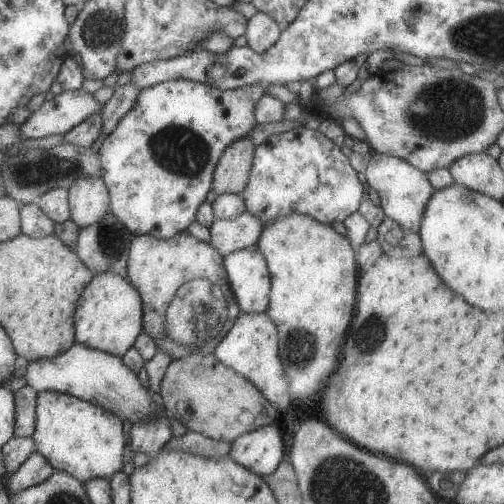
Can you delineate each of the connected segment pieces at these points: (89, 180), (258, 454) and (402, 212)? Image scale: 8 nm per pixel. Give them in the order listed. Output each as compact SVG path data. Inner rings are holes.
M100 176L78 178L68 192L71 220L79 228L90 226L111 212L108 188Z
M264 426L238 436L229 454L232 460L263 478L273 474L282 463L284 440L276 426Z
M371 150L371 160L365 174L367 187L377 191L380 196L380 206L386 217L398 222L403 228L418 233L422 212L426 210L426 204L435 190L428 181L426 173L418 171L418 168L414 168L406 160Z

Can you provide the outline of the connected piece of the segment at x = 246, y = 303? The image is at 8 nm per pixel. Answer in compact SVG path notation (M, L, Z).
M257 245L223 258L228 281L241 313L266 313L272 290L268 262Z

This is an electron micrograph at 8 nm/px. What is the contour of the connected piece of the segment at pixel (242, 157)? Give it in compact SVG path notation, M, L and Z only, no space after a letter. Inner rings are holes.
M249 137L234 140L222 156L214 170L212 189L217 195L225 193L242 194L252 162L255 146Z

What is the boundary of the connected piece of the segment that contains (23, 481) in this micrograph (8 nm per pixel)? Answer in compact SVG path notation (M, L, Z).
M35 451L28 459L8 478L8 494L20 492L42 484L54 474L56 470L44 456Z

